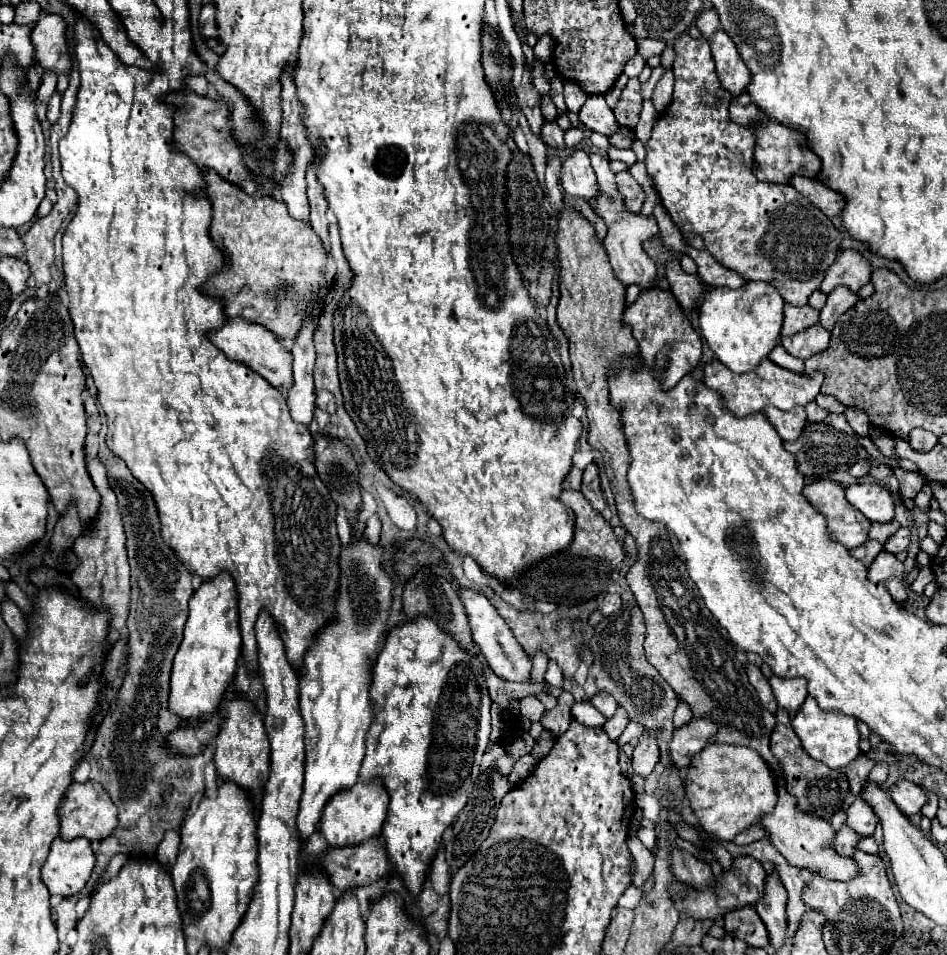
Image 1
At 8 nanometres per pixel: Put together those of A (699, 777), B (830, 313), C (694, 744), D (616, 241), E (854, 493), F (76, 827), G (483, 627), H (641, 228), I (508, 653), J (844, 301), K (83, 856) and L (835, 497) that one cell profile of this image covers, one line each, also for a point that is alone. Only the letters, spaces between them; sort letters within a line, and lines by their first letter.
A
B J
C
D H
E
F
G I
K
L

